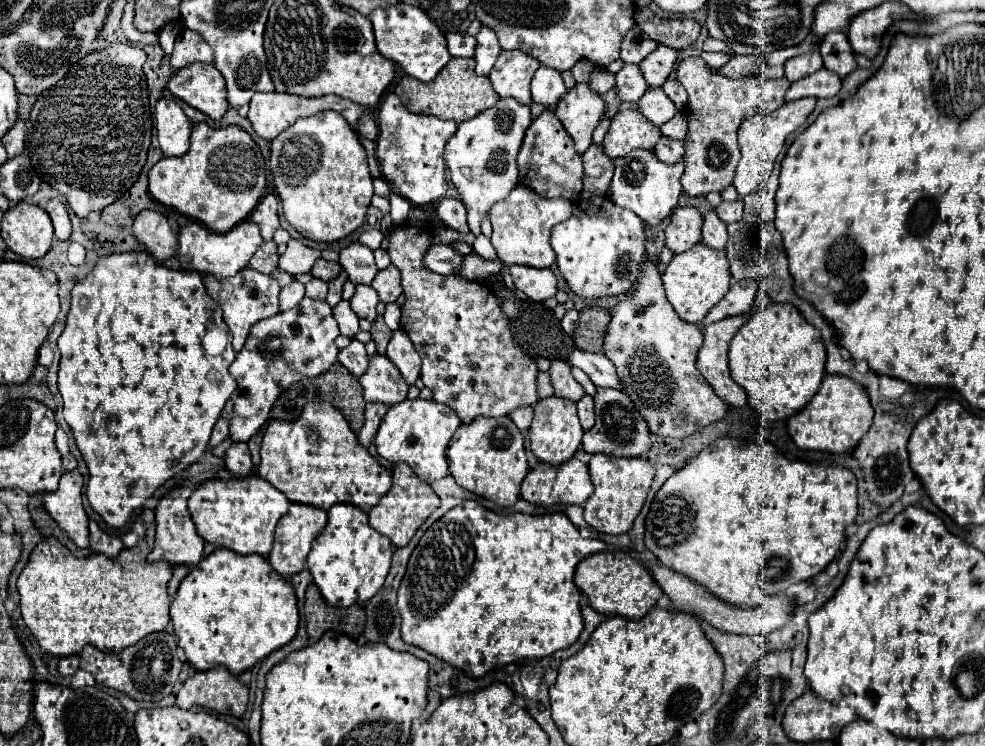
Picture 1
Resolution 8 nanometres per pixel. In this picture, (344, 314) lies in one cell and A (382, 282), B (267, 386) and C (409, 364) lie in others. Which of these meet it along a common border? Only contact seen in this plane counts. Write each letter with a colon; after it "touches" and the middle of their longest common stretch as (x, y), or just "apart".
A: apart
B: touches (335, 321)
C: apart

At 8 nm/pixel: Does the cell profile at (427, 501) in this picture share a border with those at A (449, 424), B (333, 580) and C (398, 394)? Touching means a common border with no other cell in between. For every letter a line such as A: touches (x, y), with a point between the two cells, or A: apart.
A: touches (412, 471)
B: touches (378, 531)
C: apart

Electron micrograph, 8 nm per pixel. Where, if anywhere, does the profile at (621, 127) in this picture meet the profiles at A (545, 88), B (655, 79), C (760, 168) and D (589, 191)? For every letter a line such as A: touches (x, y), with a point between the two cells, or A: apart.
A: apart
B: apart
C: apart
D: touches (606, 153)

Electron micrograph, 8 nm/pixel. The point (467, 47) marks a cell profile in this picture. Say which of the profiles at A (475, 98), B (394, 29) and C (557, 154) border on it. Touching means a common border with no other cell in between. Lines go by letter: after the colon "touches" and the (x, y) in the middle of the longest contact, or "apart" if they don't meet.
A: touches (462, 57)
B: touches (446, 44)
C: apart

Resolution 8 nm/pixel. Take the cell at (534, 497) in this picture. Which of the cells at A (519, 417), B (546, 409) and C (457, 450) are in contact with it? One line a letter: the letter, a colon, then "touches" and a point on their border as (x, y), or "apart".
A: apart
B: touches (556, 465)
C: touches (522, 482)

